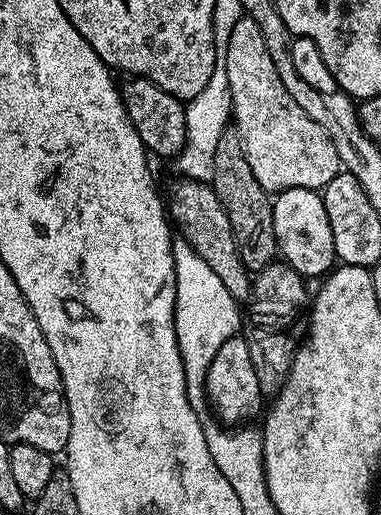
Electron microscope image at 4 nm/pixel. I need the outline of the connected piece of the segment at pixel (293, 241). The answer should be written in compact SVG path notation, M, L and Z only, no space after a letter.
M289 188L277 193L272 203L272 226L281 259L304 278L322 278L335 267L336 257L332 242L332 222L324 210L321 195L313 188Z

